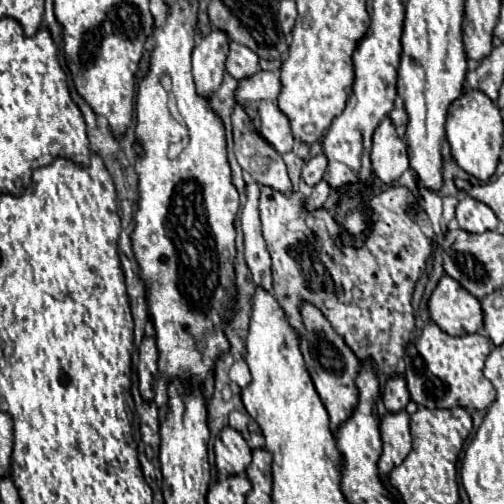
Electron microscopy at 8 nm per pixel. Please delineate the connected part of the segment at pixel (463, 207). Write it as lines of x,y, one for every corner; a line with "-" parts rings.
464,196
460,200
456,206
456,218
460,228
466,232
486,232
496,230
498,226
498,218
492,208
480,200
474,200
472,196

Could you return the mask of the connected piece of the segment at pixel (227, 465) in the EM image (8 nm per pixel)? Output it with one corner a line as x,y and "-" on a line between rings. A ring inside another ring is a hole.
230,426
222,428
214,442
214,454
216,454
216,466
218,472
226,476
242,474
252,458
252,450
242,438
242,434

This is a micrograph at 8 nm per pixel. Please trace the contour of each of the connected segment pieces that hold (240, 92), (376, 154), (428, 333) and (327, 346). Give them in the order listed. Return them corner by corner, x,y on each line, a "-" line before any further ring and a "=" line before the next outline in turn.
260,70
254,76
242,78
238,80
238,88
236,88
236,102
246,110
248,118
252,120
252,124
256,126
256,130
280,152
288,152
292,150
294,144
294,136
292,130
288,126
288,118
284,118
284,112
278,108
278,94
280,94
280,78
274,72
266,72
=
384,118
376,132
374,132
374,144
372,144
372,170
380,178
382,184
396,182
404,170
408,170
408,156
406,156
406,144
402,138
398,138
394,124
390,118
=
428,324
422,336
406,350
406,380
410,396
426,408
488,408
496,400
496,390
484,378
484,362
492,350
492,342
484,334
448,336
438,324
=
304,304
302,318
306,324
306,336
300,338
300,350
306,360
306,368
314,380
314,386
316,386
316,390
318,390
318,394
330,414
330,428
332,428
332,432
336,432
338,426
352,416
352,412
358,404
356,376
360,372
360,360
346,346
346,342
334,332
330,322
324,318
324,314
316,306

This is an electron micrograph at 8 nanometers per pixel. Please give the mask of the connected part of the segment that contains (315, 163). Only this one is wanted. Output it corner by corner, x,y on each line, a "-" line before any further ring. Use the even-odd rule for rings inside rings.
324,154
306,160
306,164
304,164
304,168
302,168
302,178
306,180
306,184
308,184
310,188
316,186
316,184
324,178
326,166
328,166
328,160
324,158

